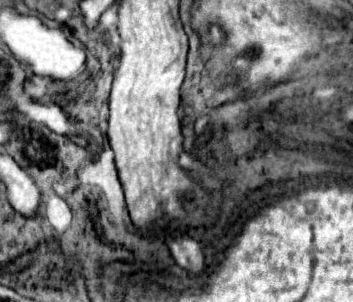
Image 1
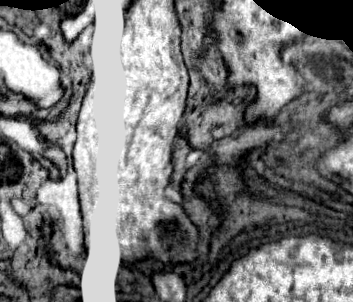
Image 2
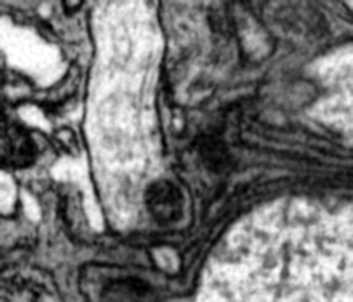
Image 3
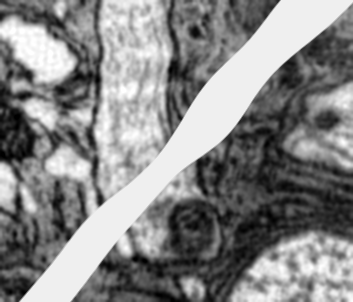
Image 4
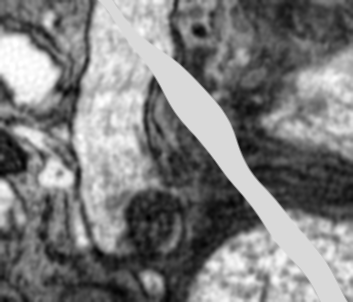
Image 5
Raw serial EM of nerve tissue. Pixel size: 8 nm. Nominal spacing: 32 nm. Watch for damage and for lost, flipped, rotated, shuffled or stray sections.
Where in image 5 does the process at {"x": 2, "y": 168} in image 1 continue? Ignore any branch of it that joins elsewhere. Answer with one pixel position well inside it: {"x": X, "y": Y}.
{"x": 1, "y": 205}

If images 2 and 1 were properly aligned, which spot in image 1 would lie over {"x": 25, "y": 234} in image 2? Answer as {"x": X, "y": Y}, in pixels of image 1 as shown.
{"x": 71, "y": 217}

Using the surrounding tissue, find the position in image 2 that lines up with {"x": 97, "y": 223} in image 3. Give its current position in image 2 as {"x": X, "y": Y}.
{"x": 76, "y": 248}

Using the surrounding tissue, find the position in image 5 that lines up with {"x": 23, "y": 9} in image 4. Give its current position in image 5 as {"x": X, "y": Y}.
{"x": 8, "y": 17}

